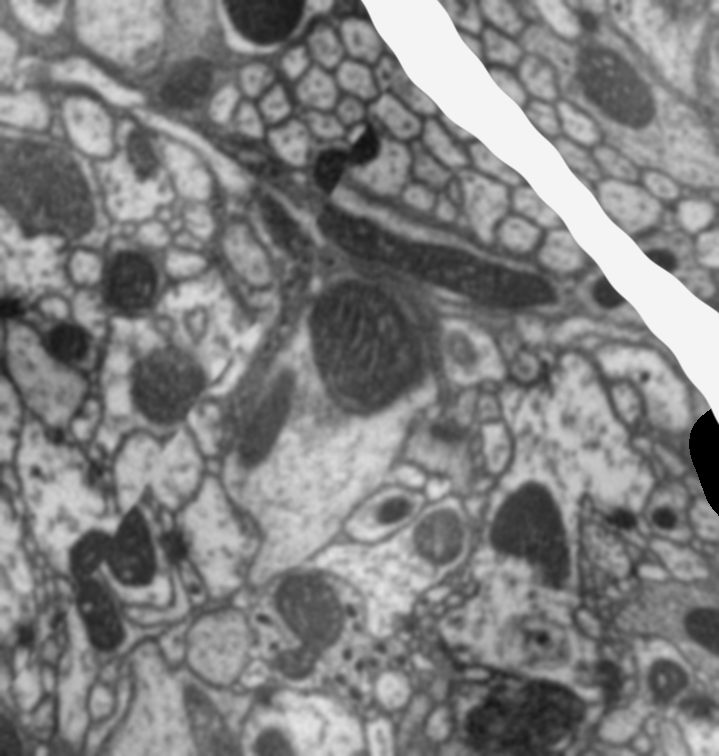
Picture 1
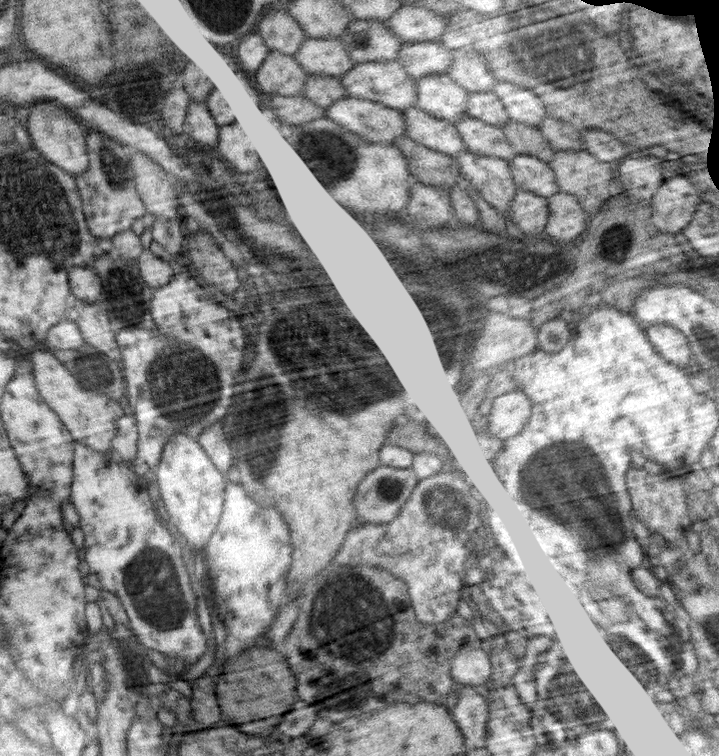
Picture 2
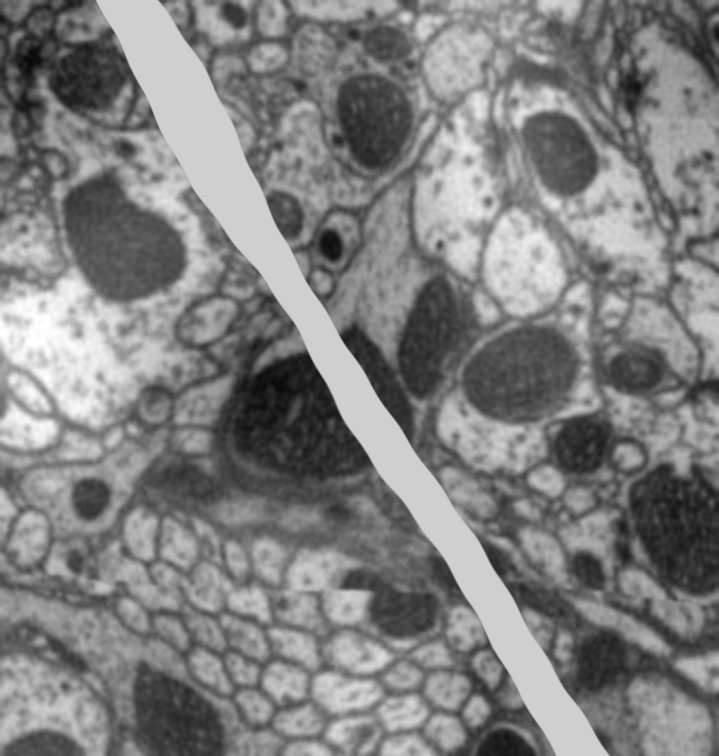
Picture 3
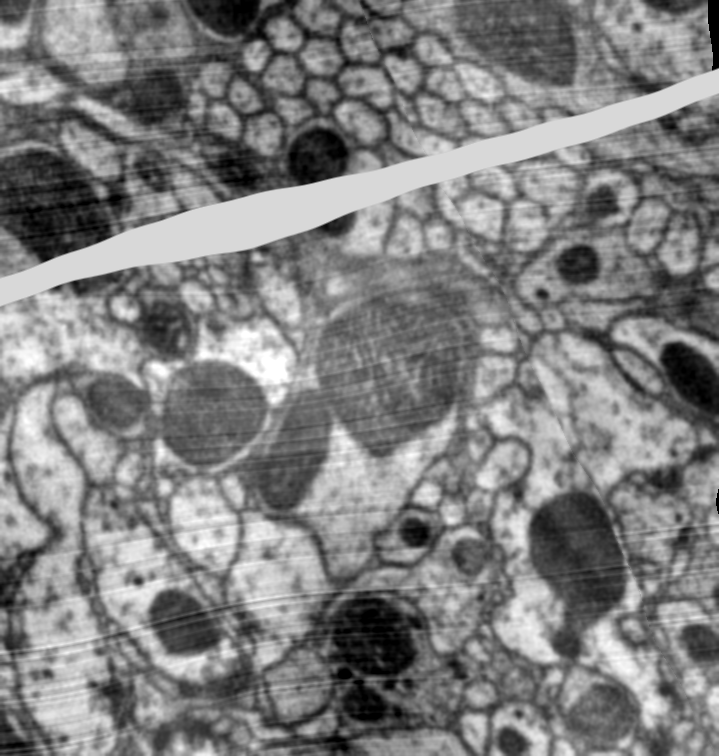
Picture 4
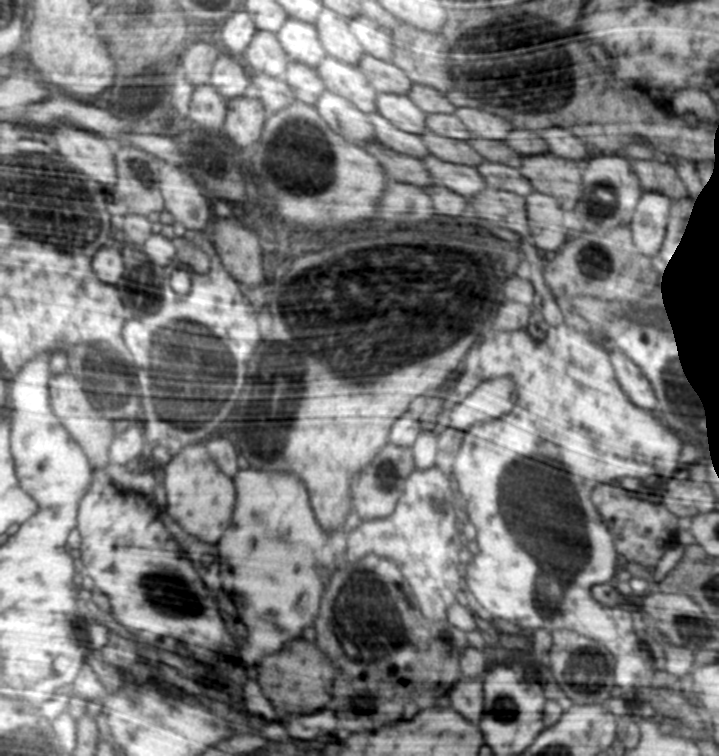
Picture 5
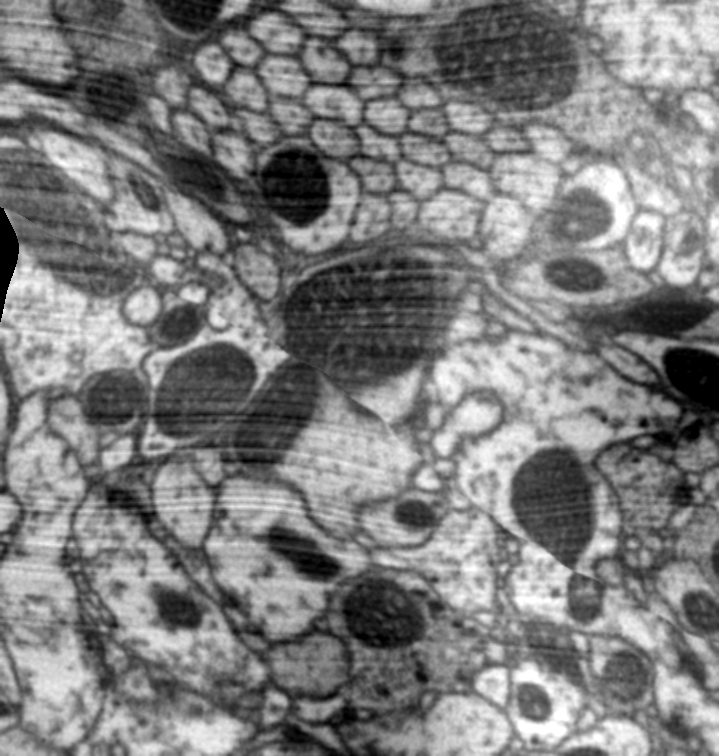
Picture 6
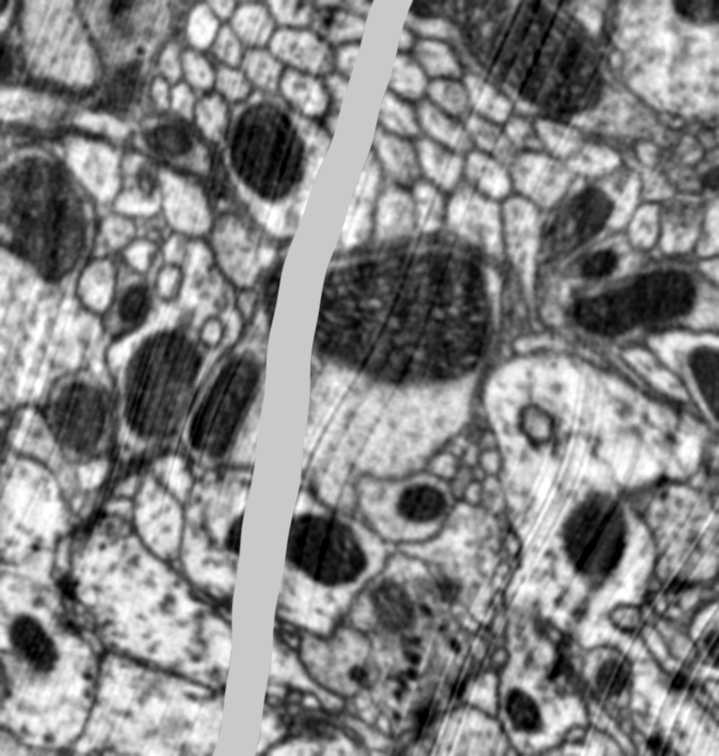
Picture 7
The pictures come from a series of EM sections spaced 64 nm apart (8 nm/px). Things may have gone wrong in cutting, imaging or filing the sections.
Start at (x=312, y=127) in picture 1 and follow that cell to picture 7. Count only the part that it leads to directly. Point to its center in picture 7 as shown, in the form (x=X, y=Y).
(x=230, y=84)

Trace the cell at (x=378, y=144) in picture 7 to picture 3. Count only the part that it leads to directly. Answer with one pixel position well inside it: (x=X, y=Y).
(x=291, y=605)

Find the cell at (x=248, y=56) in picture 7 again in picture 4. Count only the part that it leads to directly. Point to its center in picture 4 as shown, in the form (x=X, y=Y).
(x=322, y=93)

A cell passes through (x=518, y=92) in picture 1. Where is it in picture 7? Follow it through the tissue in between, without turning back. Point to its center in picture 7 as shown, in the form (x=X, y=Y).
(x=399, y=73)

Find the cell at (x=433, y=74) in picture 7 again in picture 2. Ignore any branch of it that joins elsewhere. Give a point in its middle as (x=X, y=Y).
(x=467, y=69)

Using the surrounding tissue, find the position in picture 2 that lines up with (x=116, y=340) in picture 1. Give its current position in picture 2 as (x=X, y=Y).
(x=130, y=355)

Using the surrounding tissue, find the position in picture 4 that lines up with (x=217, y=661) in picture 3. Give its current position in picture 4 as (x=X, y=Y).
(x=476, y=91)

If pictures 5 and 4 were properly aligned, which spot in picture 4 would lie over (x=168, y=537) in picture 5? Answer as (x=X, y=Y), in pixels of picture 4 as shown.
(x=175, y=568)

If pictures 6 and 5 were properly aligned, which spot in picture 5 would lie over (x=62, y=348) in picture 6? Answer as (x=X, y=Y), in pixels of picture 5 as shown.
(x=38, y=310)

